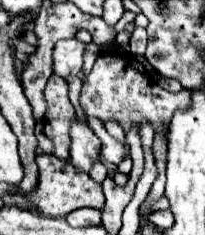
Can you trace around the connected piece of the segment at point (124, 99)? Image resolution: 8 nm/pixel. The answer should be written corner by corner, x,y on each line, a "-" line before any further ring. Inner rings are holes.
109,52
101,54
93,66
93,70
83,80
81,88
81,108
85,116
95,116
99,120
115,118
121,122
121,126
127,130
131,124
141,126
143,120
149,120
155,130
169,128
169,120
175,110
189,108
189,92
183,88
181,92
173,94
163,90
159,84
151,82
149,78
141,76
137,70
131,68
129,58
121,52

